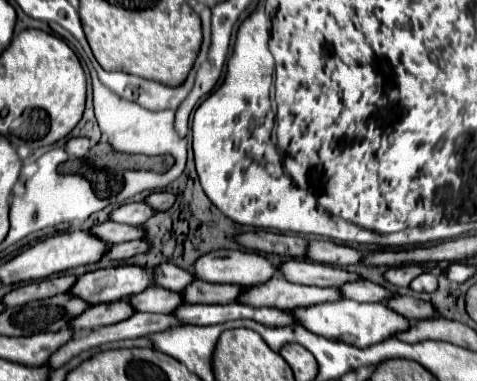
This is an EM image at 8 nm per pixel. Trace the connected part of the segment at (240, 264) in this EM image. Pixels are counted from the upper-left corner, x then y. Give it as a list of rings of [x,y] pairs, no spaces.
[[[217,250],[197,258],[191,268],[193,278],[211,284],[237,284],[237,286],[259,286],[275,274],[275,266],[259,256],[241,250]]]

